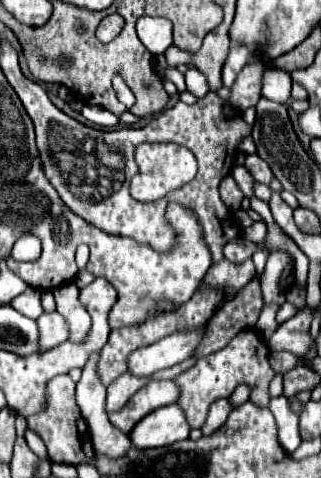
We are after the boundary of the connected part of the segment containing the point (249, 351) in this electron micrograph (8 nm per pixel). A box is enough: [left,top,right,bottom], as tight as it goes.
[174,328,274,428]

